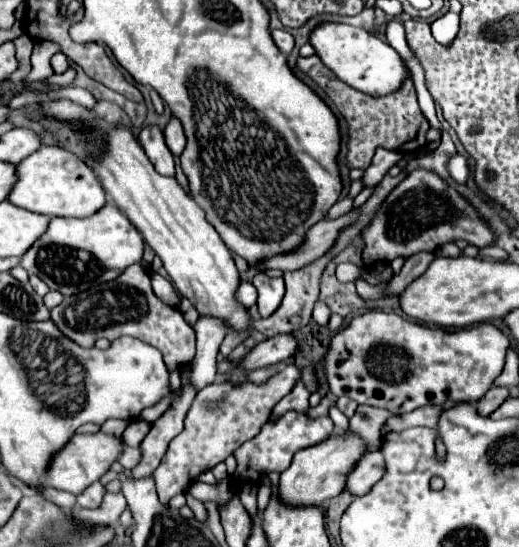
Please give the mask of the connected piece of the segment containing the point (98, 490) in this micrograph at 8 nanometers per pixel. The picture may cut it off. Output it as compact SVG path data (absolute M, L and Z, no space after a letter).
M95 482L93 486L87 488L87 492L83 492L83 494L77 496L77 506L81 506L81 508L99 508L103 496L105 496L103 484Z

